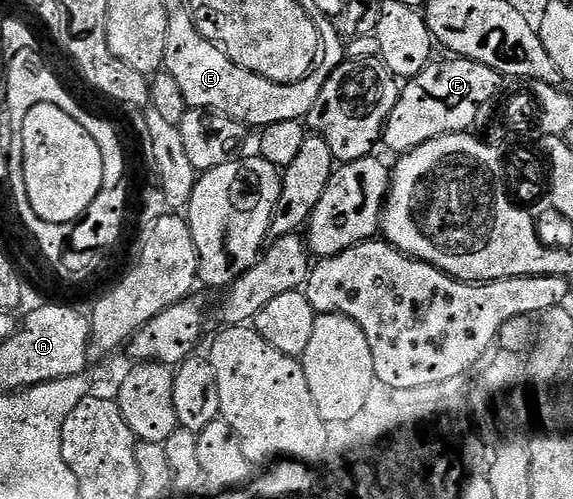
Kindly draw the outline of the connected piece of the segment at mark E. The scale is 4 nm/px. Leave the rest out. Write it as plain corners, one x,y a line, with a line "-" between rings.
193,30
182,38
177,49
174,47
166,53
164,67
167,70
169,68
182,98
189,103
190,109
226,112
237,120
246,120
249,124
261,124
260,126
292,120
304,121
320,97
327,77
324,71
321,73
321,70
317,70
305,80
294,84
271,82
239,66
213,41
205,39
204,35

